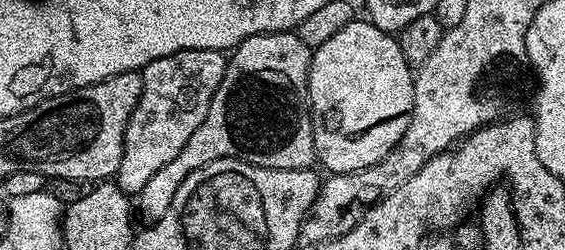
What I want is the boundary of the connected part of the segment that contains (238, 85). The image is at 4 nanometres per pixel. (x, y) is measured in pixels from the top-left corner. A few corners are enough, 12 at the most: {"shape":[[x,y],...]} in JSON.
{"shape":[[234,46],[203,124],[135,195],[158,222],[220,158],[310,169],[311,47]]}

